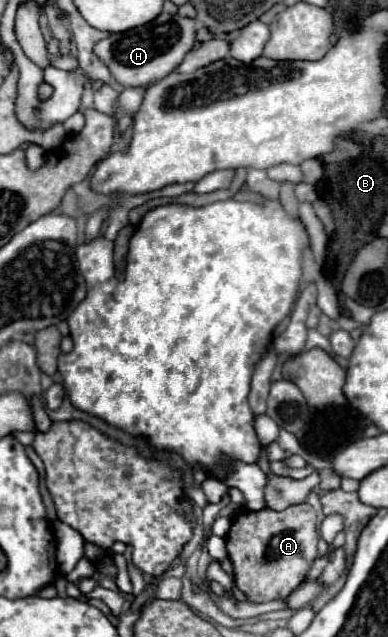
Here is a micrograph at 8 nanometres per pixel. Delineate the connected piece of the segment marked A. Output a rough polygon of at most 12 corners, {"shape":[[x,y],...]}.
{"shape":[[245,511],[225,545],[251,603],[285,599],[317,557],[315,511]]}

